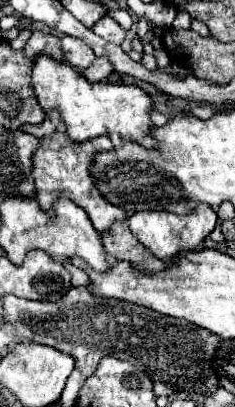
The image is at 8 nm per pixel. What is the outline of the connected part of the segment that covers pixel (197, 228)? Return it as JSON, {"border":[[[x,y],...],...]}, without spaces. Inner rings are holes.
{"border":[[[197,205],[193,213],[187,215],[173,215],[165,211],[141,211],[129,217],[129,229],[145,245],[155,257],[169,261],[175,253],[187,249],[193,251],[217,225],[217,213],[209,205]]]}

